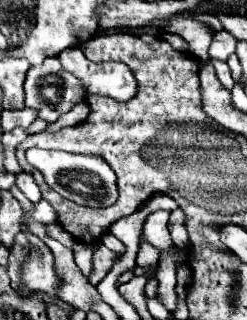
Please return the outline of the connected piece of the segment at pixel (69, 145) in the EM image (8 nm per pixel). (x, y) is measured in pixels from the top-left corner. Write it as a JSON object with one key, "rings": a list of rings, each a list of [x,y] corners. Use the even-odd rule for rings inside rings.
{"rings":[[[126,32],[94,36],[80,48],[86,48],[86,54],[90,48],[90,58],[112,58],[112,60],[128,64],[138,80],[138,96],[126,104],[118,104],[116,100],[106,100],[102,96],[88,96],[88,104],[90,104],[92,112],[88,114],[88,118],[82,124],[72,126],[72,128],[62,128],[56,134],[40,132],[40,134],[28,136],[24,142],[20,142],[16,146],[16,158],[18,158],[20,168],[34,176],[36,184],[40,186],[42,198],[48,200],[52,204],[52,208],[56,210],[60,226],[74,240],[92,244],[92,242],[98,242],[110,230],[110,224],[136,212],[154,192],[166,194],[166,176],[162,176],[162,170],[150,168],[150,164],[146,164],[146,160],[138,152],[138,148],[142,148],[142,144],[146,144],[146,148],[148,148],[148,142],[152,138],[156,138],[170,124],[186,124],[186,120],[214,124],[214,120],[210,120],[202,110],[200,80],[198,80],[200,62],[192,54],[178,52],[164,40],[146,44],[138,36],[132,36]],[[28,148],[48,148],[48,150],[66,150],[66,152],[74,152],[74,154],[102,156],[104,160],[108,160],[112,170],[118,174],[118,190],[120,190],[118,202],[112,204],[110,208],[102,208],[102,210],[78,206],[72,202],[62,204],[64,199],[44,182],[44,178],[38,170],[34,170],[26,162]]]}

